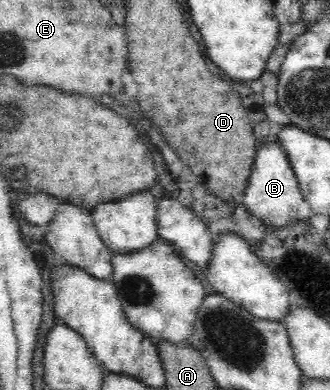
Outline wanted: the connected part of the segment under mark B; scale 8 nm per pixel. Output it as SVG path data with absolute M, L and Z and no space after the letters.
M264 139L264 141L256 141L253 161L252 169L242 191L244 206L266 224L272 224L276 228L294 223L298 205L305 199L290 160L286 155L286 150L282 148L282 144L278 140L269 141Z

